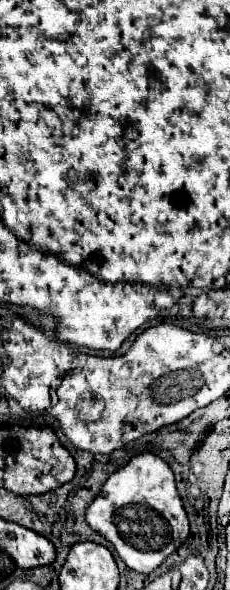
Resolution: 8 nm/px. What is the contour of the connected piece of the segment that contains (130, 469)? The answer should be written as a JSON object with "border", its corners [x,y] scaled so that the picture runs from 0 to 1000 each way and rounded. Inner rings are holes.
{"border":[[[661,766],[583,773],[452,817],[435,837],[374,864],[374,881],[417,902],[496,922],[548,959],[609,973],[678,966],[826,905],[817,875],[765,831],[757,803],[739,790]]]}

